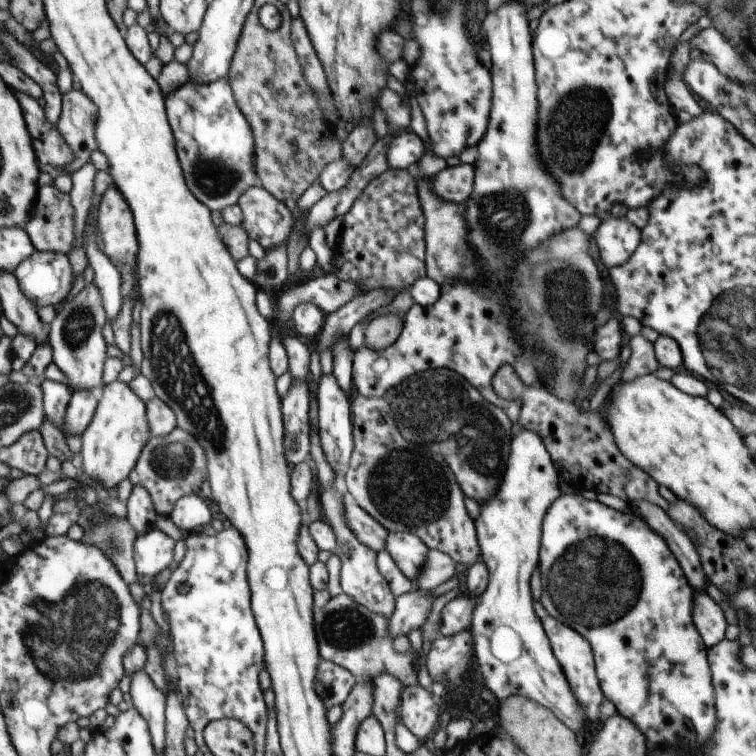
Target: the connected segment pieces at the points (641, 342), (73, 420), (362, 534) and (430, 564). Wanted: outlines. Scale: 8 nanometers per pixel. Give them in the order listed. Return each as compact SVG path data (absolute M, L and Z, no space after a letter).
M636 335L630 340L629 345L630 360L622 370L621 381L632 382L640 376L655 374L660 364L655 356L653 343L642 335Z
M82 390L82 392L73 394L73 399L68 409L68 418L66 418L66 424L68 424L66 430L72 436L83 436L90 428L100 401L91 390Z
M348 491L344 494L344 518L352 534L374 552L384 551L388 540L388 529L372 518Z
M429 549L426 562L413 582L413 590L432 590L456 574L457 563L441 551Z

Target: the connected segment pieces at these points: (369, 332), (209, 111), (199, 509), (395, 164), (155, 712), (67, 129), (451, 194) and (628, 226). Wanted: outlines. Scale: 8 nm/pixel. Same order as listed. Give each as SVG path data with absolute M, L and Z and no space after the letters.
M382 314L372 319L366 326L364 344L372 350L382 350L394 344L403 329L402 316L398 314Z
M222 78L212 84L196 84L190 80L180 90L172 92L167 97L168 114L178 140L178 152L184 170L186 170L188 184L200 202L207 205L214 212L221 212L224 208L236 205L240 196L248 188L258 187L261 184L259 174L256 172L256 138L252 132L251 122L244 116L239 108L230 80Z
M190 494L176 504L170 517L180 530L196 531L204 524L212 524L210 503L202 495Z
M409 129L390 142L388 152L386 152L386 160L390 164L390 169L412 170L424 154L424 142L415 132Z
M140 670L138 674L132 676L132 686L130 686L130 695L133 706L136 710L142 712L144 718L150 722L152 728L152 738L154 746L160 751L167 747L168 738L168 693L162 692L156 688L154 680L146 670Z
M73 89L64 95L64 108L58 124L62 136L66 138L66 142L72 146L72 150L76 154L76 160L70 166L67 166L68 172L71 172L72 175L77 173L81 168L84 168L91 161L92 154L96 150L101 150L100 142L98 142L98 134L96 134L98 118L100 118L100 110L98 110L96 102L83 89Z
M467 163L446 166L430 178L432 190L446 202L466 202L471 198L475 184L475 167Z
M606 217L595 232L600 258L608 270L628 262L642 240L641 229L626 217Z

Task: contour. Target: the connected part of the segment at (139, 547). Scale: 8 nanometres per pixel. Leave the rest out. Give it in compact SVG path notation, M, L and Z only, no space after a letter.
M159 528L140 536L136 542L136 560L142 585L151 587L156 578L174 564L176 547L177 541Z

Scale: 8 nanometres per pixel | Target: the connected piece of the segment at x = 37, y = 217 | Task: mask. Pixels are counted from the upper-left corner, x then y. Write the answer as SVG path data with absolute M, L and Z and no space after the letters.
M52 183L40 189L40 196L26 226L38 251L52 251L69 255L76 248L76 206L72 202L72 194L62 192Z

